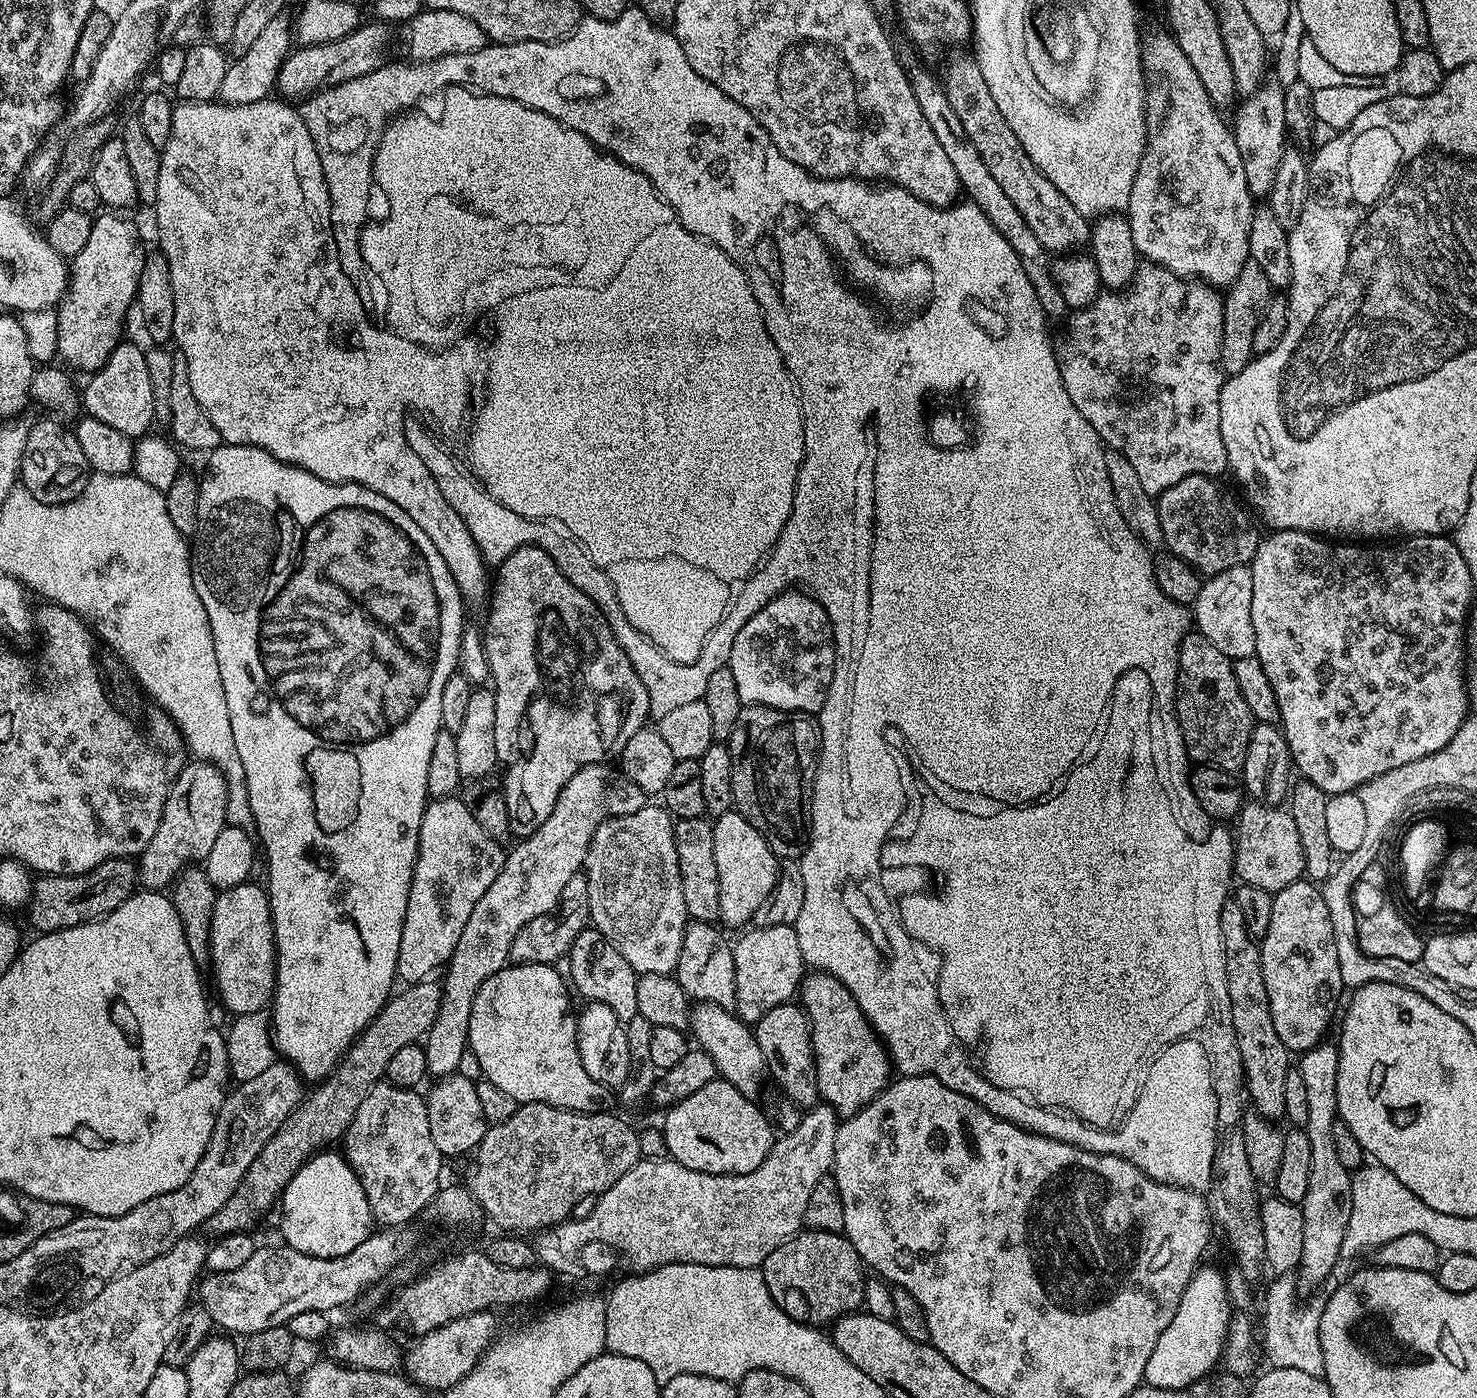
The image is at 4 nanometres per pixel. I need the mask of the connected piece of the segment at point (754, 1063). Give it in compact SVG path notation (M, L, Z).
M693 1003L690 1008L690 1036L702 1051L710 1054L717 1073L723 1079L729 1080L742 1094L757 1095L756 1083L766 1076L764 1051L758 1046L755 1031L735 1011L717 1004Z

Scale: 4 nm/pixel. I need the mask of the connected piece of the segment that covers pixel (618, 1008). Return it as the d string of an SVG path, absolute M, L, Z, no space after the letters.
M587 927L581 930L578 938L570 946L567 954L570 960L570 984L585 997L585 1001L597 1000L610 1010L621 1022L633 1020L638 1015L638 986L636 985L637 972L632 969L630 962L618 954L618 950L609 942L601 932L594 927Z

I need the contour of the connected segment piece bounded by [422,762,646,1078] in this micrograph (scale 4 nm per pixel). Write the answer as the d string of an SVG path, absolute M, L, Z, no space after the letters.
M608 762L587 764L562 786L562 794L558 794L550 818L505 855L498 878L494 878L490 890L478 898L478 906L474 906L462 929L462 938L458 938L458 946L454 946L454 954L443 969L438 1018L422 1041L429 1077L450 1076L459 1069L456 1067L463 1062L464 1052L466 1056L469 1051L470 1010L474 1010L474 998L482 982L509 963L510 946L526 922L556 911L570 878L585 867L594 830L598 830L602 822L634 814L634 810L645 806L645 792L630 782L619 767Z

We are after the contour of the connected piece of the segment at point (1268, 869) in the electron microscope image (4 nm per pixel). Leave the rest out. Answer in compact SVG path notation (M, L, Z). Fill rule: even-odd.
M1248 802L1235 824L1234 876L1240 884L1258 886L1258 890L1275 894L1305 875L1302 841L1287 807Z

